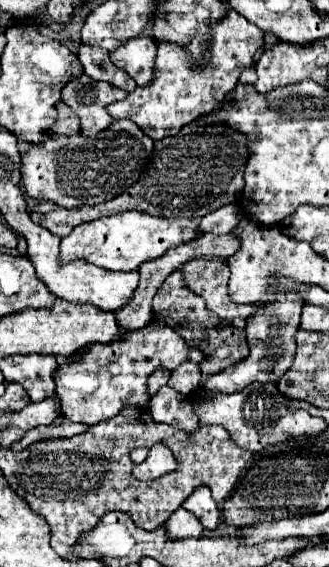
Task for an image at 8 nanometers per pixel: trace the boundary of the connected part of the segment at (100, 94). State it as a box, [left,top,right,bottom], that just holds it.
[63,75,127,137]

